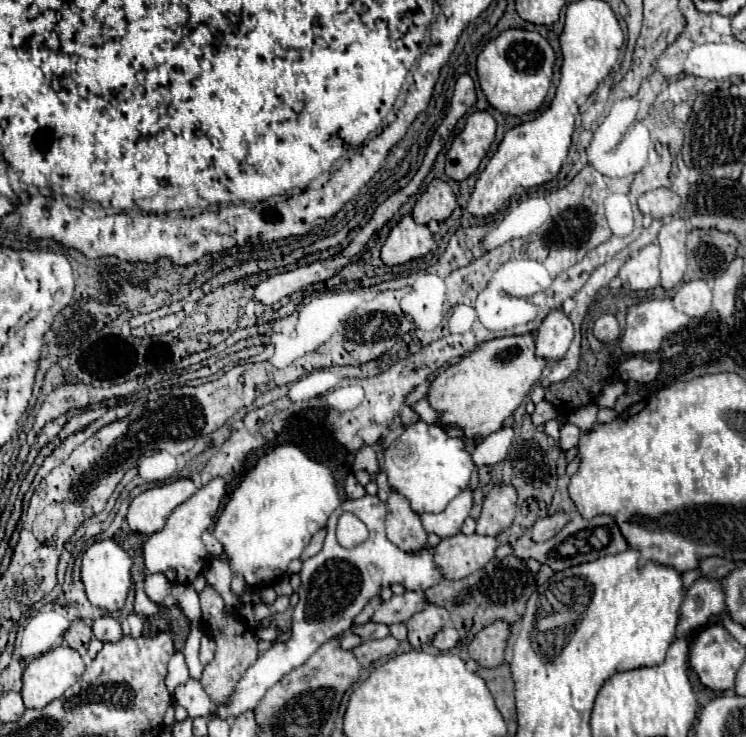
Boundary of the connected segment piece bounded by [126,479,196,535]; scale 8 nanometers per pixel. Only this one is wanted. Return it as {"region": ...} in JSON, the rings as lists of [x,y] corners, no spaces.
{"region":[[[176,479],[160,487],[146,489],[130,503],[126,521],[132,531],[152,535],[162,529],[170,513],[194,493],[196,485],[192,479]]]}

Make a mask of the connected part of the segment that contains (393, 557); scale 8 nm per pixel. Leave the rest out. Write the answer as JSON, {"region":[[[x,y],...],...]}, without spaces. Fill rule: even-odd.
{"region":[[[364,495],[354,501],[344,501],[340,509],[332,513],[332,517],[328,519],[328,535],[324,539],[322,551],[306,559],[302,565],[302,571],[300,571],[302,585],[298,591],[300,601],[294,609],[294,617],[292,617],[294,625],[290,631],[290,639],[286,643],[278,641],[266,653],[258,655],[256,663],[236,683],[236,689],[228,697],[228,701],[214,705],[212,715],[228,721],[248,709],[254,709],[260,697],[264,697],[264,693],[272,685],[276,685],[292,669],[300,667],[322,643],[348,631],[354,617],[364,609],[364,605],[374,595],[380,593],[384,585],[400,583],[410,591],[426,591],[444,579],[440,569],[436,569],[432,547],[422,547],[416,553],[406,553],[396,545],[392,545],[392,541],[388,541],[384,531],[384,517],[386,517],[386,505],[372,495]],[[344,511],[354,513],[362,523],[366,523],[370,533],[368,539],[356,545],[354,549],[346,549],[336,541],[336,521]]]}

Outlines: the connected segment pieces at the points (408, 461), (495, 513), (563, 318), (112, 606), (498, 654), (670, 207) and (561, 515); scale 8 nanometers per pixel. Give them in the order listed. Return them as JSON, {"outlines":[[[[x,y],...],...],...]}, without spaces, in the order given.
{"outlines":[[[[424,421],[408,425],[404,435],[386,449],[384,457],[388,483],[410,501],[418,515],[426,511],[444,511],[446,505],[470,485],[474,471],[470,453],[464,449],[464,441],[460,437],[448,437],[444,427],[428,425]]],[[[494,487],[482,505],[482,515],[476,521],[476,533],[498,535],[502,529],[510,527],[516,513],[516,491],[514,487]]],[[[552,309],[538,327],[536,355],[558,361],[566,355],[572,337],[574,337],[574,327],[570,317],[562,309]]],[[[112,539],[92,543],[82,555],[82,583],[86,587],[88,601],[92,605],[108,609],[108,611],[120,609],[124,605],[128,589],[132,585],[130,567],[132,567],[132,561],[130,561],[128,553],[118,543],[114,543]]],[[[496,621],[484,627],[480,633],[476,633],[472,643],[468,645],[468,653],[480,667],[486,669],[498,667],[504,663],[504,649],[508,637],[510,637],[510,627],[502,621]]],[[[652,189],[638,199],[638,209],[652,219],[662,219],[666,215],[676,215],[680,209],[680,197],[670,189]]],[[[556,511],[554,515],[548,515],[548,517],[536,521],[534,527],[530,529],[530,537],[532,537],[534,541],[548,541],[548,539],[552,539],[566,523],[568,523],[568,513]]]]}

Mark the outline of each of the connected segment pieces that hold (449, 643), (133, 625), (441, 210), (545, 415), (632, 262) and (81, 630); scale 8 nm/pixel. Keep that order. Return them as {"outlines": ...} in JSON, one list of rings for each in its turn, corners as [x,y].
{"outlines":[[[[446,625],[444,629],[440,629],[440,633],[436,633],[436,637],[432,639],[432,645],[440,651],[448,651],[458,643],[458,631],[452,625]]],[[[134,613],[126,615],[126,617],[120,621],[120,625],[122,625],[124,635],[130,635],[130,637],[140,637],[140,635],[142,635],[142,629],[144,629],[142,619],[140,619],[140,617],[136,617]]],[[[434,179],[428,183],[426,191],[420,195],[412,209],[412,219],[420,225],[426,225],[428,221],[444,221],[452,215],[456,207],[456,195],[452,187],[446,181]]],[[[540,401],[540,403],[536,403],[536,411],[532,415],[532,423],[534,425],[542,425],[544,421],[554,419],[556,415],[558,415],[558,411],[548,401]]],[[[650,243],[642,247],[636,255],[632,255],[620,269],[620,279],[626,289],[632,291],[646,291],[660,285],[660,269],[658,269],[660,247]]],[[[78,619],[70,625],[70,629],[64,633],[64,641],[66,645],[70,645],[72,649],[76,649],[80,655],[86,655],[86,647],[92,639],[92,629],[86,621]]]]}

